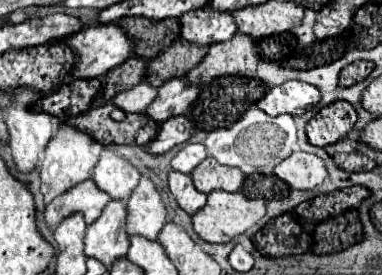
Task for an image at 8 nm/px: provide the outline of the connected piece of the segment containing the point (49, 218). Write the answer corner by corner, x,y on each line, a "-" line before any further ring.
88,179
80,185
74,185
68,193
62,193
52,203
48,203
44,217
50,227
56,227
64,217
80,211
84,213
86,223
92,223
100,217
108,201
110,197
102,189
96,189
96,185
92,185
92,179

